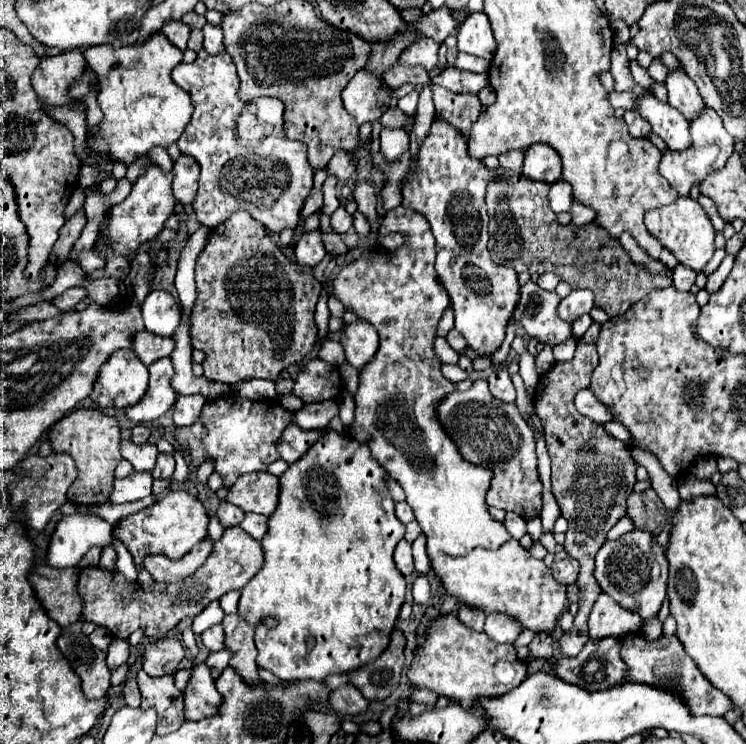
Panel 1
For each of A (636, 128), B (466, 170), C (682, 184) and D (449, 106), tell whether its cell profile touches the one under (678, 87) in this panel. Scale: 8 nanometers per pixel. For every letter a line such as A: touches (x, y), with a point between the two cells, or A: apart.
A: apart
B: apart
C: touches (698, 114)
D: apart

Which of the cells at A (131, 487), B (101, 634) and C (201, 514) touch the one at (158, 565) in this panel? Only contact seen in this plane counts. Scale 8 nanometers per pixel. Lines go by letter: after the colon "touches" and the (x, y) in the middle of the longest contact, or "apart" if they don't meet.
A: apart
B: apart
C: touches (172, 558)

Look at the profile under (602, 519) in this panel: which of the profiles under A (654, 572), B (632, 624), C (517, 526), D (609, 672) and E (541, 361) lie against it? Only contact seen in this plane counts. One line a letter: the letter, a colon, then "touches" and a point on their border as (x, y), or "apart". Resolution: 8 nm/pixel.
A: touches (594, 568)
B: touches (589, 615)
C: apart
D: touches (578, 652)
E: touches (547, 369)

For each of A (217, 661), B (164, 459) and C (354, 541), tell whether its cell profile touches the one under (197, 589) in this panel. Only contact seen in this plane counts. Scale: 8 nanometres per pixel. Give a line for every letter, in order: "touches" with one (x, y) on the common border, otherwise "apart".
A: apart
B: apart
C: touches (260, 568)

